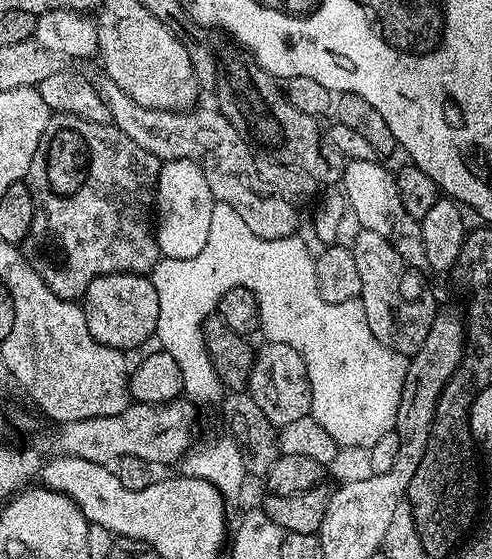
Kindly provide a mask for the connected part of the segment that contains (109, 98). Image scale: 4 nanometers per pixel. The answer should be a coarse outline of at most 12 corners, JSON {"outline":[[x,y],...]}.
{"outline":[[101,86],[110,121],[159,162],[189,159],[260,239],[299,210],[260,179],[217,108],[144,107]]}

